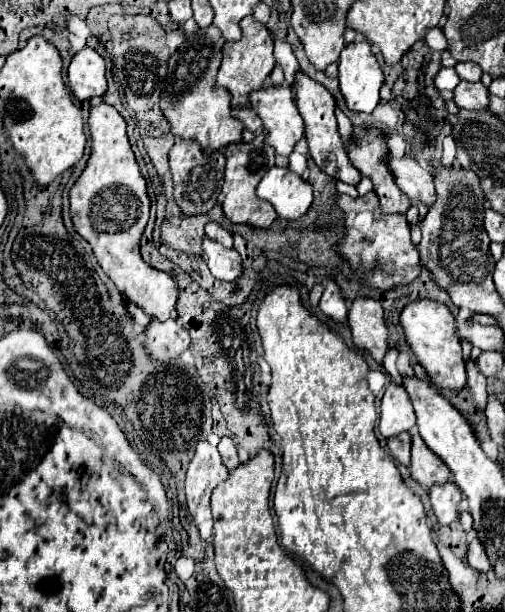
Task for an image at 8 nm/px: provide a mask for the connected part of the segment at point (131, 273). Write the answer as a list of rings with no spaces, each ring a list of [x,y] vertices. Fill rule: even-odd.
[[[113,105],[89,107],[91,157],[69,191],[71,219],[75,231],[91,245],[97,263],[127,301],[139,305],[147,315],[167,321],[177,301],[177,285],[171,275],[149,267],[139,255],[141,233],[149,219],[147,183],[141,175],[127,139],[125,119]]]

